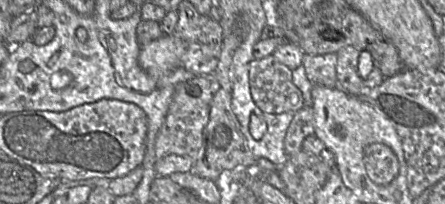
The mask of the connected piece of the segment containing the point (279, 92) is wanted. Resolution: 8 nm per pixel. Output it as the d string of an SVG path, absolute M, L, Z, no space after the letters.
M272 55L252 60L249 66L250 93L262 112L297 112L306 105L302 92L292 82L292 71Z

